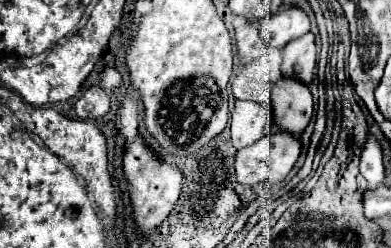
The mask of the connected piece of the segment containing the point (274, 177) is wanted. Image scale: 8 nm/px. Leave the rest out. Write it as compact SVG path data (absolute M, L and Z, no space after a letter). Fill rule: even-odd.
M285 131L267 133L257 143L243 147L241 151L235 153L237 181L243 183L243 185L255 185L255 183L261 183L261 181L267 181L267 183L273 183L273 185L281 183L287 177L287 173L293 169L299 153L301 153L301 141L295 135L285 133Z

